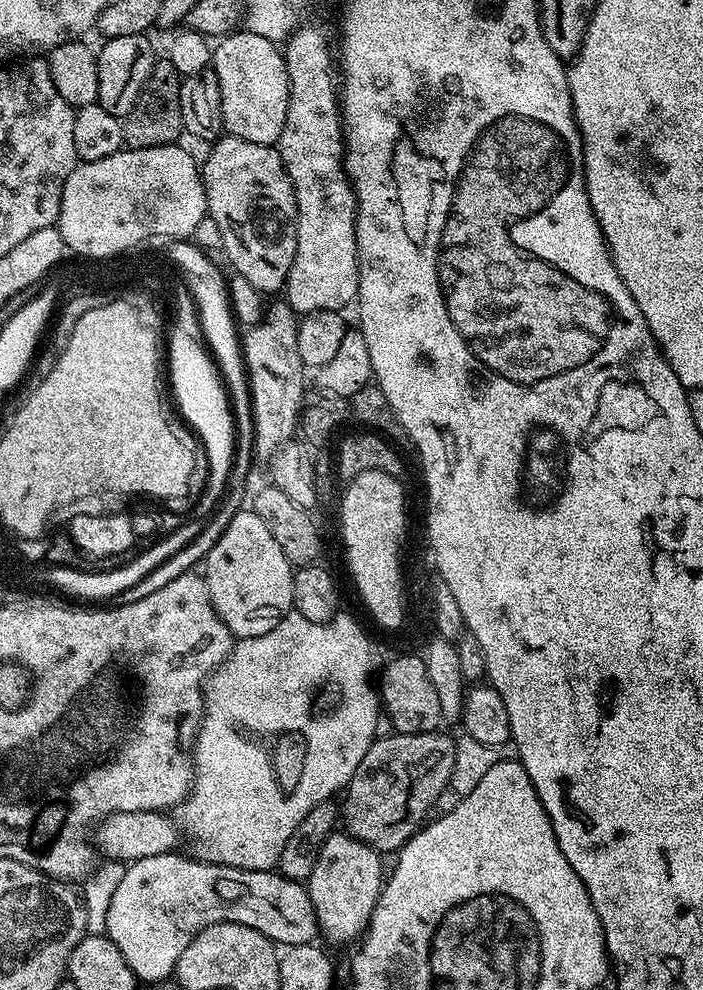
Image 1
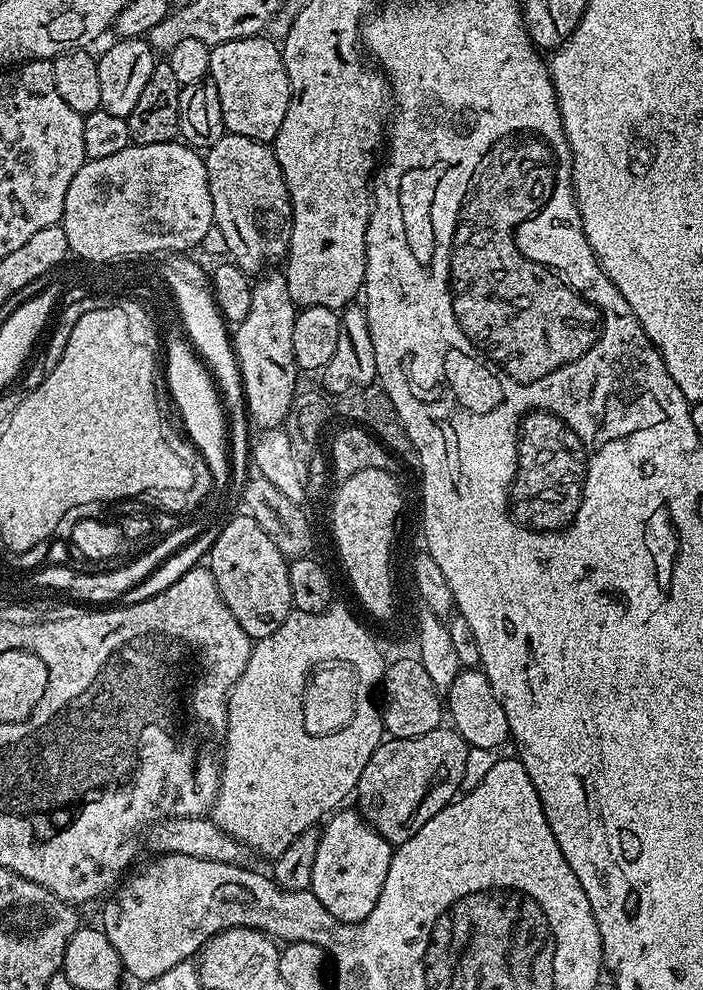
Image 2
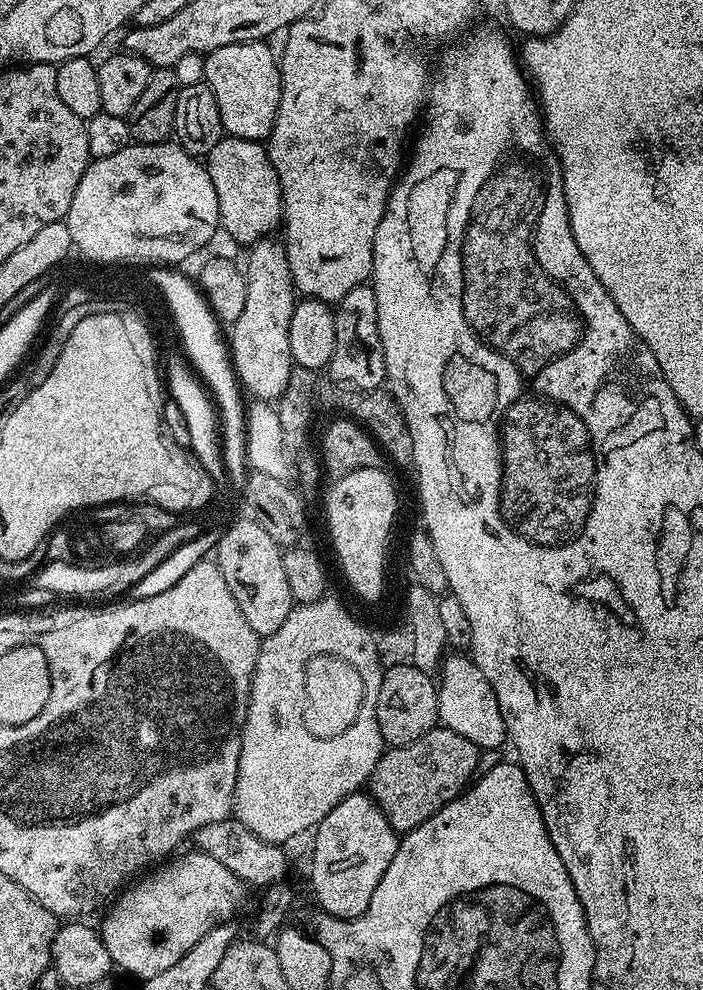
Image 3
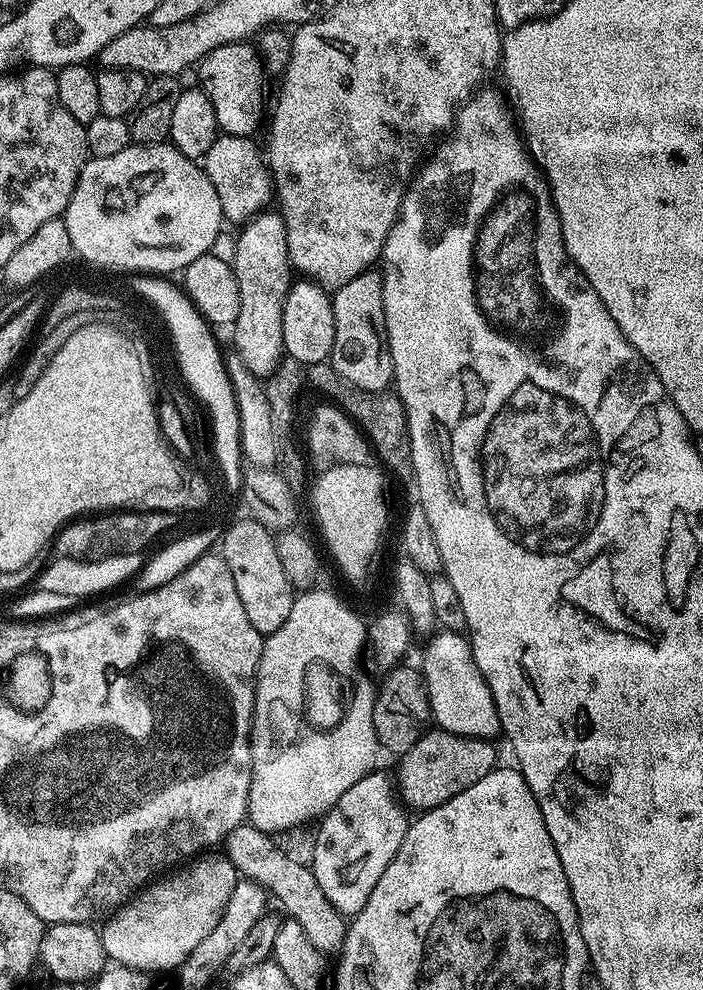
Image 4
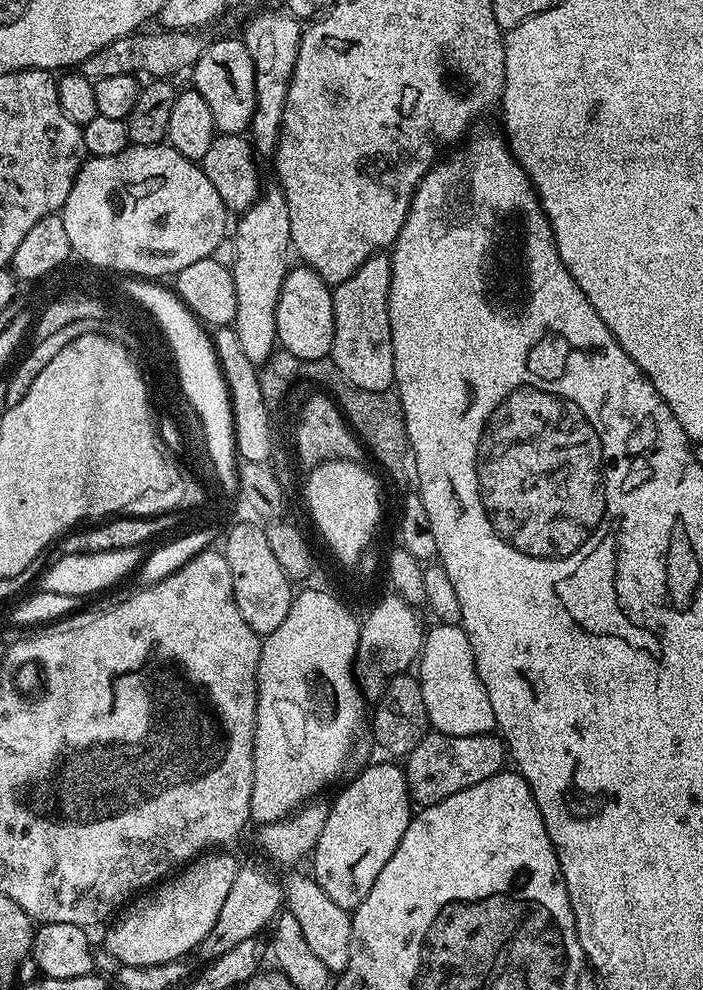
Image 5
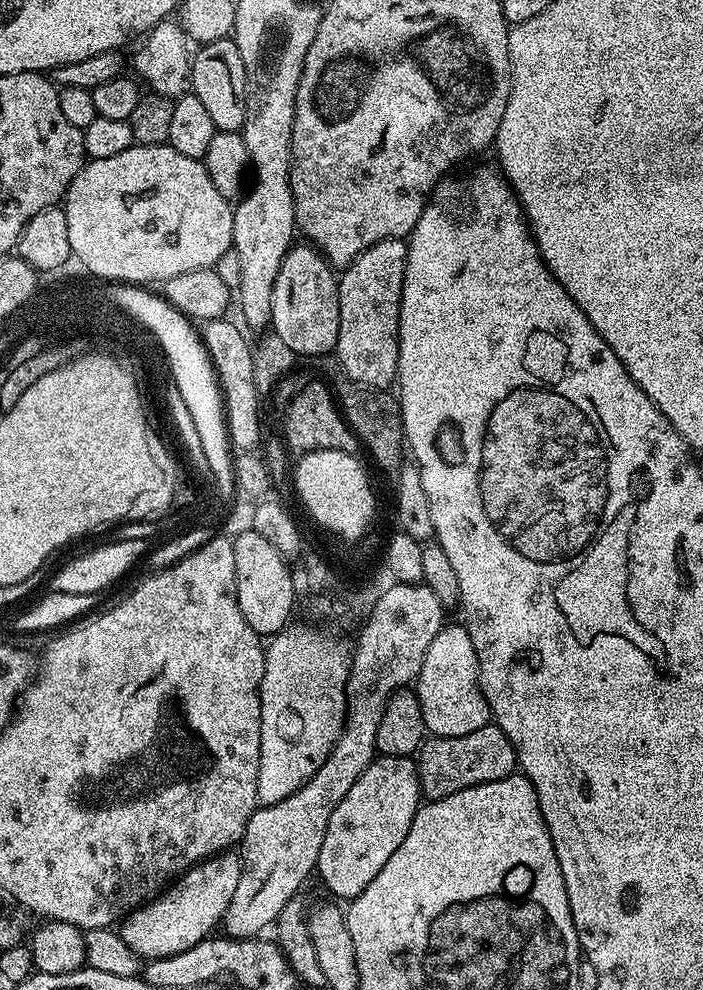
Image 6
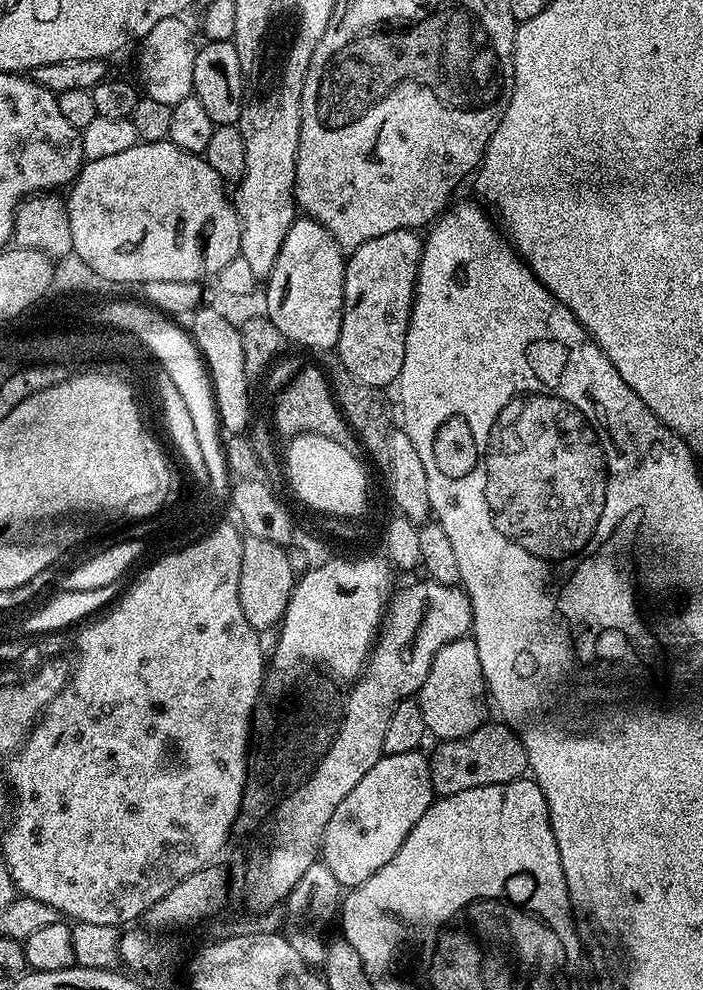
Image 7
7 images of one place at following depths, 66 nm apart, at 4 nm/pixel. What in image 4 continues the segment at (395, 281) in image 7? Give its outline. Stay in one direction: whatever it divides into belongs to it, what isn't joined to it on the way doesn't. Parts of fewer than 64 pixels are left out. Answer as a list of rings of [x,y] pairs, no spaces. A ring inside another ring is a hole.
[[[369,270],[358,274],[358,278],[350,278],[350,282],[346,282],[346,286],[335,289],[331,293],[332,309],[334,310],[334,346],[330,357],[331,366],[345,385],[366,391],[382,391],[393,383],[392,359],[388,349],[386,318],[382,306],[383,285],[383,275],[379,271]]]

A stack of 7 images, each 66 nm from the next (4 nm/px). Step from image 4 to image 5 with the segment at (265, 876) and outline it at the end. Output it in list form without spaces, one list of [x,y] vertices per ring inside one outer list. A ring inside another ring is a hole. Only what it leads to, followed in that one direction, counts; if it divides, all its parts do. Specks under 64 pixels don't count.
[[[311,875],[292,876],[283,881],[282,892],[286,897],[287,915],[298,918],[302,926],[302,934],[314,955],[326,966],[329,973],[343,972],[350,960],[350,938],[352,937],[352,918],[349,909],[338,906],[338,902],[330,899],[330,894],[318,886],[318,882]]]

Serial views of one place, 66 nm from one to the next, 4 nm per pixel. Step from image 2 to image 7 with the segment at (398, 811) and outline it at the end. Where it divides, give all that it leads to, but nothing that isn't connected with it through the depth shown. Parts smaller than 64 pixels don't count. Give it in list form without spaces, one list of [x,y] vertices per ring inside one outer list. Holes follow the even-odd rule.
[[[485,722],[474,734],[466,734],[461,740],[445,740],[437,743],[428,756],[430,782],[437,797],[458,794],[478,786],[494,786],[521,779],[528,772],[526,750],[514,729],[503,722]]]

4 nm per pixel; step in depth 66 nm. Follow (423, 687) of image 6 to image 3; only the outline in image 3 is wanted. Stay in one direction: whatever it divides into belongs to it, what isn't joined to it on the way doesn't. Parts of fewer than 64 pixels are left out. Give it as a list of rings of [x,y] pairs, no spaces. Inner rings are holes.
[[[468,654],[445,655],[438,673],[438,714],[439,723],[443,727],[454,730],[454,734],[462,734],[462,738],[470,738],[481,750],[500,748],[506,744],[504,719],[498,706],[498,698],[476,661]]]

